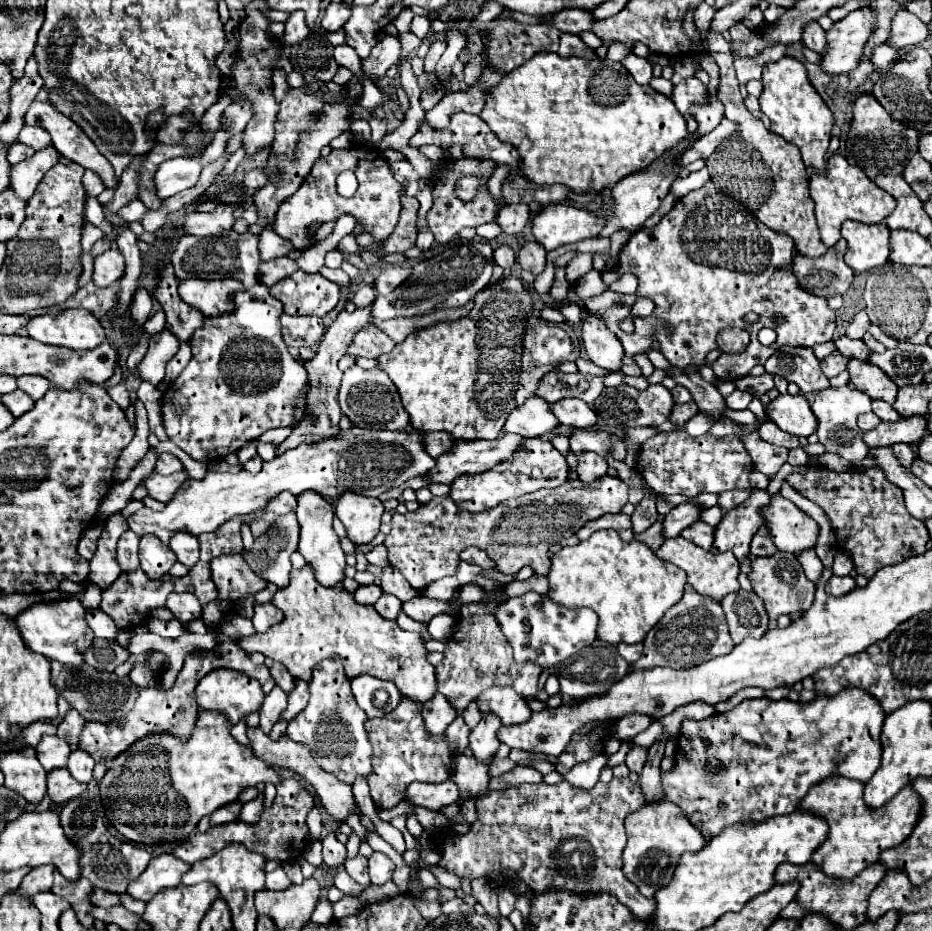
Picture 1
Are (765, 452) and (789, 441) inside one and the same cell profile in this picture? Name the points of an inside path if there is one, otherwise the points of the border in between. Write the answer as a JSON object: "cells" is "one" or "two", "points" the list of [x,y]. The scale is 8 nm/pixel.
{"cells":"two","points":[[758,430],[761,439],[764,439],[765,441],[772,443],[773,445],[786,447],[788,450]]}

